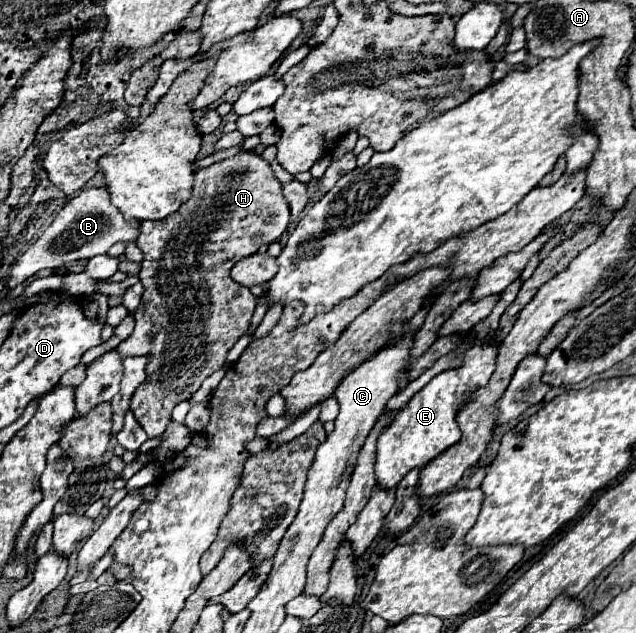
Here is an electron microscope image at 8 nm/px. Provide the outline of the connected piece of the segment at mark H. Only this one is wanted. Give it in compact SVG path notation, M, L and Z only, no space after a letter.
M241 151L231 159L199 169L195 175L193 195L179 207L179 211L159 221L141 223L137 247L145 255L139 273L145 293L139 309L135 311L135 331L125 343L121 343L121 347L117 347L117 351L121 357L151 357L147 381L137 387L131 399L131 411L151 439L163 435L173 407L185 399L191 399L201 383L225 365L229 347L233 347L233 343L237 343L237 339L249 327L257 299L247 287L229 277L231 267L243 257L257 253L261 245L277 241L285 233L287 225L289 205L281 193L281 183L277 181L271 165L261 155L251 151Z

